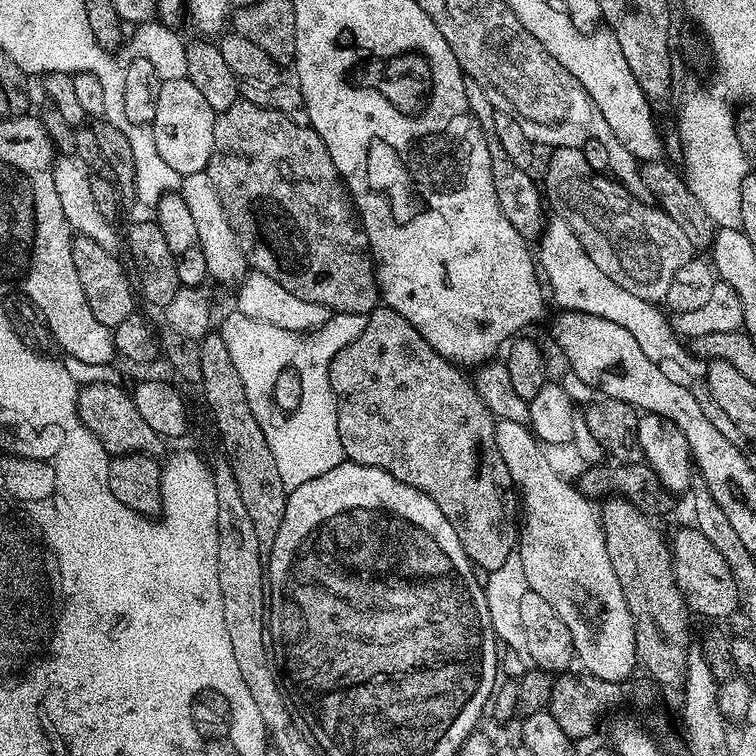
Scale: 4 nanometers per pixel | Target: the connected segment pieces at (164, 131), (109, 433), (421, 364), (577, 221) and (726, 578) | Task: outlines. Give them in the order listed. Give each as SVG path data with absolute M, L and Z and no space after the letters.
M187 77L161 81L158 107L151 129L160 157L182 178L207 169L213 154L214 122L217 115Z
M96 380L93 384L88 384L79 389L76 394L76 405L78 406L78 416L102 442L102 446L108 451L109 457L121 456L127 452L147 452L149 456L159 457L163 450L165 441L146 424L146 419L138 412L135 406L133 393L127 388L119 388L116 384L103 384Z
M377 306L367 315L366 330L343 346L328 364L330 386L336 396L338 438L345 457L353 464L386 470L398 482L406 482L436 503L446 514L462 550L473 564L493 572L518 548L518 492L494 442L496 420L476 393L476 385L446 359L402 314Z
M578 148L551 149L544 168L542 192L549 209L556 211L574 230L582 250L590 254L594 266L618 282L622 290L630 290L634 298L663 301L678 266L690 259L690 241L686 230L659 206L639 200L611 176L596 172L588 165L588 157Z
M694 526L680 528L670 536L672 554L672 573L676 579L678 590L688 604L689 613L709 616L712 620L720 620L732 611L739 609L742 597L734 574L730 574L730 566L714 546L710 546L710 538L702 534Z

